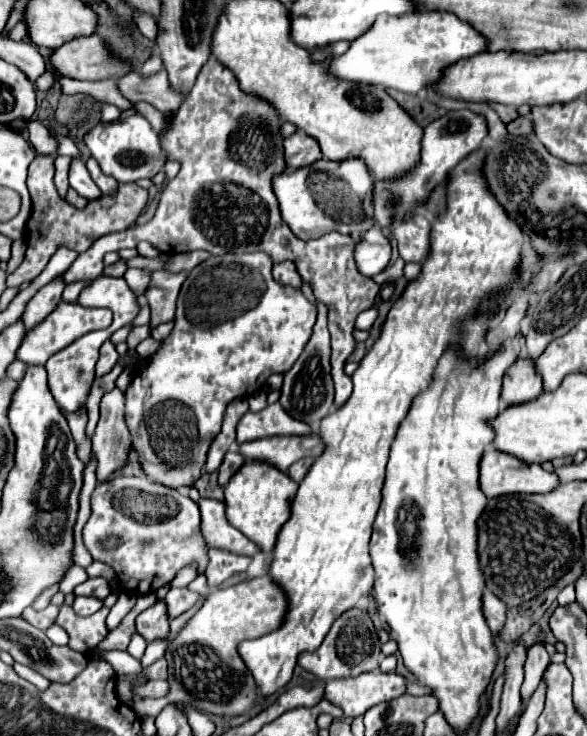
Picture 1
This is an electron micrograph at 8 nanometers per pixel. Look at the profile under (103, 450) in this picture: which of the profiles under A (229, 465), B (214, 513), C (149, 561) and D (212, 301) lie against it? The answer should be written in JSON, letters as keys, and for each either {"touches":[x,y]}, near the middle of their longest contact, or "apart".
{"A":"apart","B":"apart","C":{"touches":[107,479]},"D":{"touches":[125,421]}}

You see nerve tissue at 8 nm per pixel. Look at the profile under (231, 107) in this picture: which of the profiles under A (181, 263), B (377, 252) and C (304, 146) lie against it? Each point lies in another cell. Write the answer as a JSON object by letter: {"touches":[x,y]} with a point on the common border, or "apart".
{"A":{"touches":[191,251]},"B":{"touches":[355,261]},"C":{"touches":[284,154]}}

